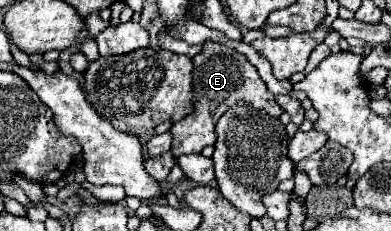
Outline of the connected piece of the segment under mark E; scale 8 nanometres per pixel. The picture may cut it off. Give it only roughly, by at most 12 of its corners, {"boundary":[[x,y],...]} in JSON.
{"boundary":[[207,40],[193,60],[193,112],[175,122],[171,154],[215,142],[237,102],[279,118],[257,68]]}

